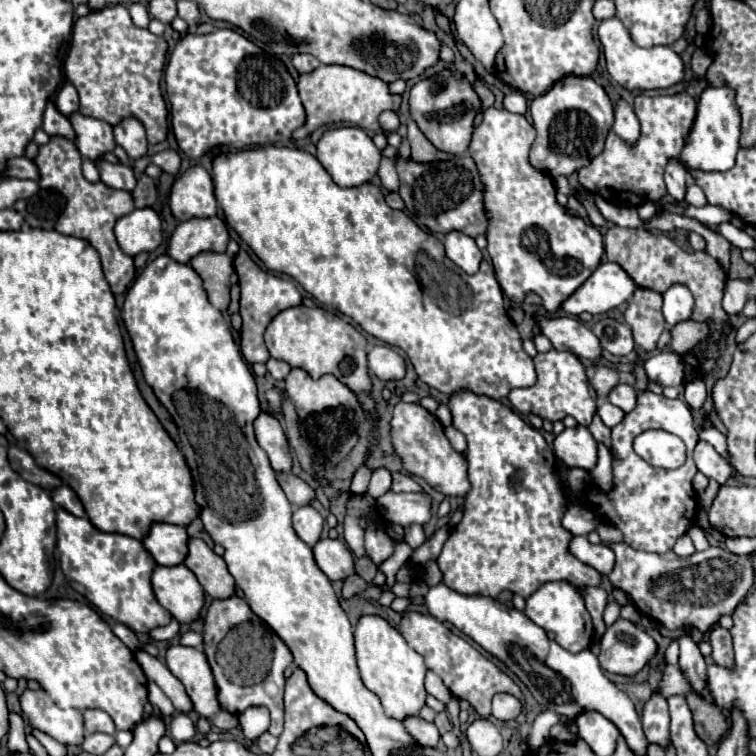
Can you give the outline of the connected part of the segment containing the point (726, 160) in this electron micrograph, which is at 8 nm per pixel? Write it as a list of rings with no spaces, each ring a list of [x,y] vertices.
[[[708,87],[704,89],[698,101],[696,119],[686,137],[686,145],[680,153],[680,161],[688,169],[728,171],[734,167],[734,159],[740,149],[738,137],[740,137],[740,113],[734,101],[734,91],[730,87]]]

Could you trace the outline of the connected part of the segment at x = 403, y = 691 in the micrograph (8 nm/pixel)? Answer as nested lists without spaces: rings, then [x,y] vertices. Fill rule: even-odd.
[[[364,615],[354,629],[354,641],[356,641],[356,659],[362,681],[372,693],[378,695],[386,715],[400,721],[406,717],[416,717],[424,707],[428,695],[424,689],[424,677],[426,677],[424,659],[382,617]]]

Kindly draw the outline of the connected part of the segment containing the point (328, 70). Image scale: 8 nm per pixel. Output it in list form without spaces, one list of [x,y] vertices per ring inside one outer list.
[[[320,65],[308,75],[300,75],[298,91],[306,109],[306,123],[292,134],[295,141],[309,136],[314,129],[326,123],[352,123],[366,131],[378,131],[378,117],[382,111],[398,111],[402,97],[390,93],[382,79],[344,65]]]

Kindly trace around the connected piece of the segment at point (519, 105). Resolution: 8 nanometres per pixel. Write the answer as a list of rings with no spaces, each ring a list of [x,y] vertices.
[[[517,92],[517,94],[508,94],[504,97],[504,109],[508,109],[510,113],[526,113],[526,99],[525,97]]]

